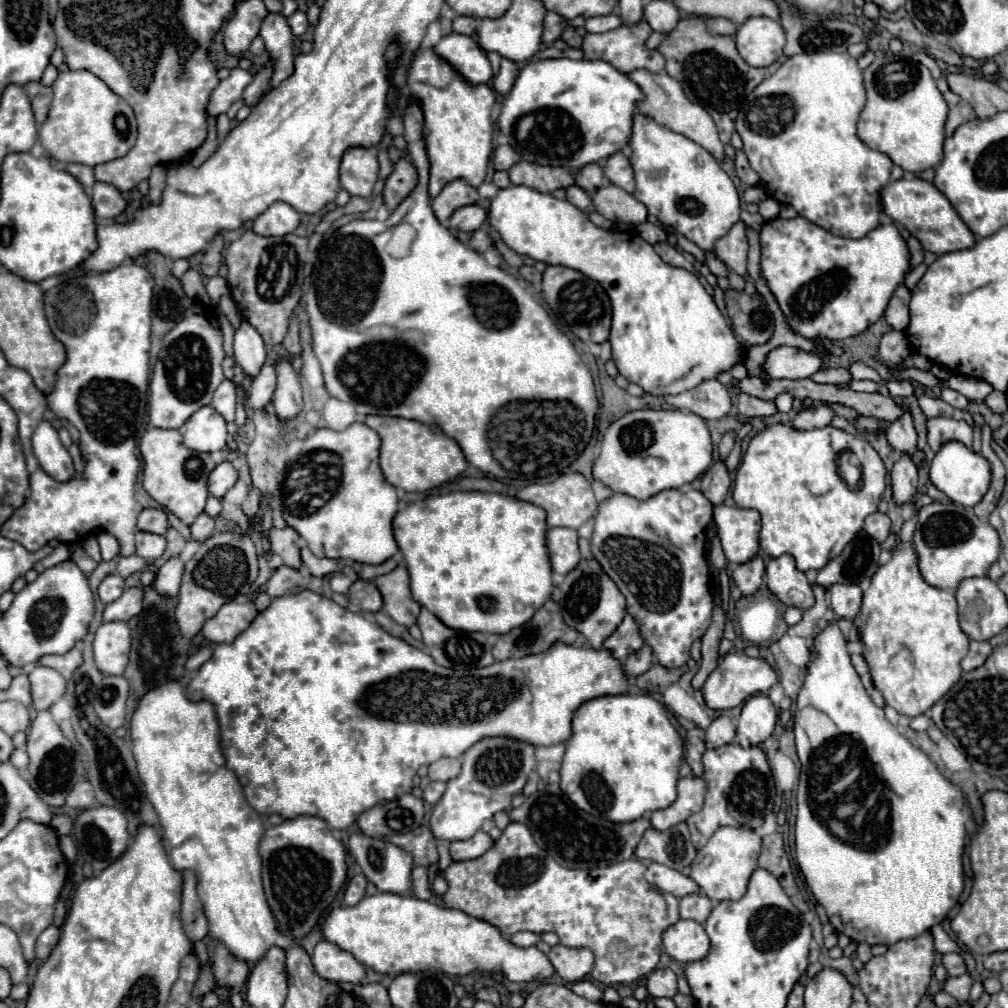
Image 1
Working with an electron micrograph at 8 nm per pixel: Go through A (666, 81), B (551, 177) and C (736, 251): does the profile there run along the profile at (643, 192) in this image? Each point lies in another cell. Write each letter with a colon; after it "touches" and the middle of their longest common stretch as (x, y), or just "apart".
A: touches (681, 134)
B: apart
C: touches (723, 235)

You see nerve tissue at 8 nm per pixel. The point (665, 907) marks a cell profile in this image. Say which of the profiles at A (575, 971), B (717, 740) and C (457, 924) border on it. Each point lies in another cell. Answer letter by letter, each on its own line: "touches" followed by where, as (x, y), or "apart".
A: touches (582, 946)
B: apart
C: touches (476, 917)

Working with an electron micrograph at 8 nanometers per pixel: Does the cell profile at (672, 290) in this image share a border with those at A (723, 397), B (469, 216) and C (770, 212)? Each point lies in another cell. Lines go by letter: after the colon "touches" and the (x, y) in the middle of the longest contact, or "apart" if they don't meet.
A: touches (690, 388)
B: touches (487, 214)
C: apart

